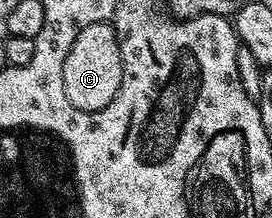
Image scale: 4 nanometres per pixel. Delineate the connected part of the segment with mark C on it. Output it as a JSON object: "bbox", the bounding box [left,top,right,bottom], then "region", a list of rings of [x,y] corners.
{"bbox":[62,23,122,108],"region":[[[95,23],[86,25],[74,37],[74,45],[70,45],[70,53],[66,53],[66,65],[62,69],[62,85],[71,96],[71,102],[82,108],[104,106],[109,100],[114,100],[114,93],[122,85],[122,53],[120,38],[111,23]]]}

